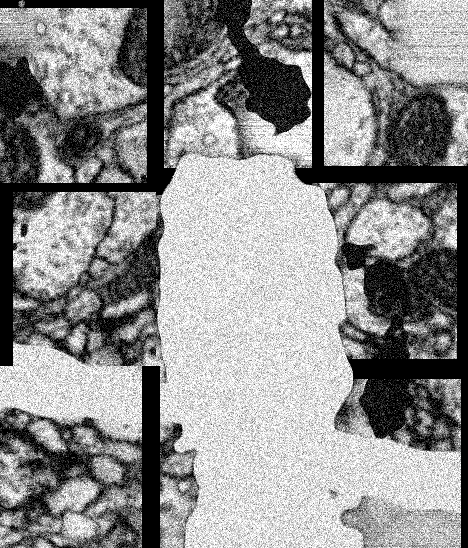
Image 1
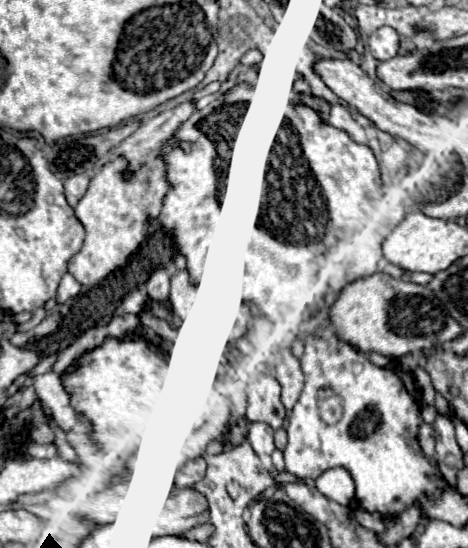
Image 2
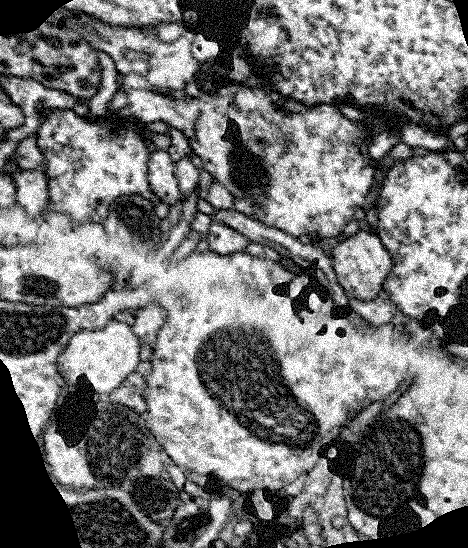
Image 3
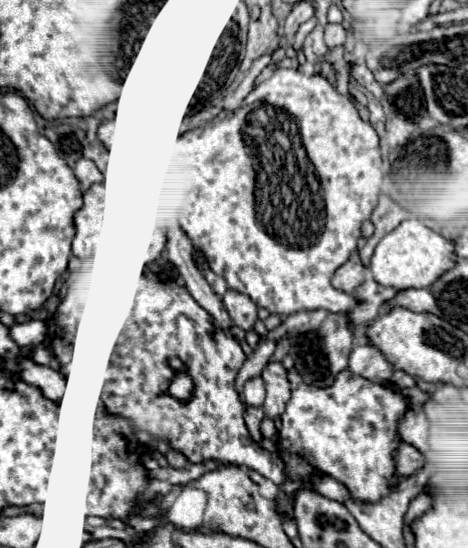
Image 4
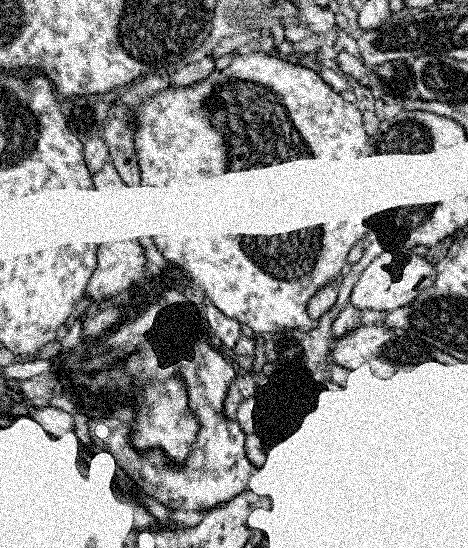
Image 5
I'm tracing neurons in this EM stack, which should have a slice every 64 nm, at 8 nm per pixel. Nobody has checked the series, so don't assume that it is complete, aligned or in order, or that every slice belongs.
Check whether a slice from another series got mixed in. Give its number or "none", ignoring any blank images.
none

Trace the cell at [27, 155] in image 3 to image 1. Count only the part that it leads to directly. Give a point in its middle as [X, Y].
[402, 435]

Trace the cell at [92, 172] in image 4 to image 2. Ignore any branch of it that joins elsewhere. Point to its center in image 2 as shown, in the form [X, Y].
[75, 187]

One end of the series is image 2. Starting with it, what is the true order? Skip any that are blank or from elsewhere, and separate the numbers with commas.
2, 1, 5, 4, 3

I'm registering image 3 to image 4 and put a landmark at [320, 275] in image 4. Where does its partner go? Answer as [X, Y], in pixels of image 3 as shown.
[182, 313]

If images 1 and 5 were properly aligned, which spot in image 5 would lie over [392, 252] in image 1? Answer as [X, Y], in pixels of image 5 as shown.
[394, 303]

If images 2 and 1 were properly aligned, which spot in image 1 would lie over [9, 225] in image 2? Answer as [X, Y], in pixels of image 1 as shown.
[34, 221]

